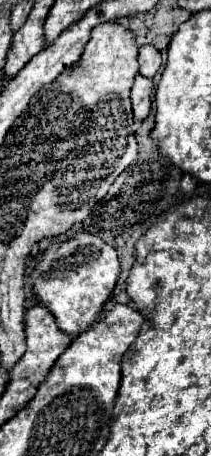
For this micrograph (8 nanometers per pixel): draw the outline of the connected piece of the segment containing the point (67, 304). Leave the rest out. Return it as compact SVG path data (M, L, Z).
M76 233L70 241L52 245L48 251L44 251L32 273L32 287L36 299L42 299L42 303L50 307L62 331L74 335L86 331L86 327L100 319L106 301L110 301L114 293L118 273L120 261L114 247L90 233Z

